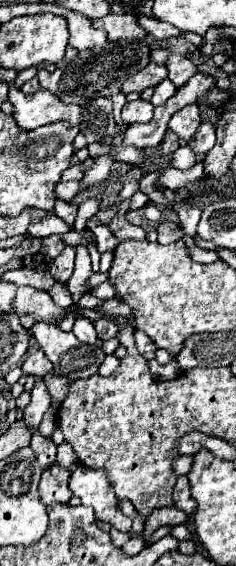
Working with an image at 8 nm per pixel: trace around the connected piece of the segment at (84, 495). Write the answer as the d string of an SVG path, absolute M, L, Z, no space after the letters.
M79 465L69 477L69 489L81 499L81 505L95 509L97 521L105 521L123 533L131 531L131 519L121 513L119 499L107 481L107 473Z

